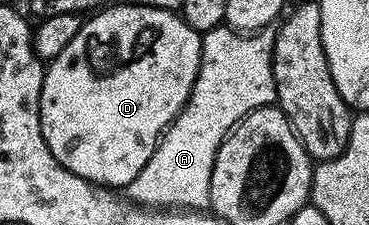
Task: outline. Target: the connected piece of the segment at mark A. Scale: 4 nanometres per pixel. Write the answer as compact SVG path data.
M229 25L214 27L202 35L200 69L192 85L192 93L182 111L166 128L152 153L148 165L136 173L128 188L133 202L155 209L206 209L210 207L209 182L212 180L213 163L227 135L234 130L246 115L261 107L271 106L277 100L274 84L274 36L270 29L250 34L234 30Z

